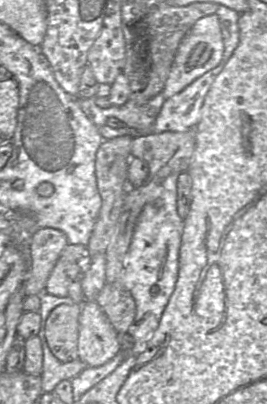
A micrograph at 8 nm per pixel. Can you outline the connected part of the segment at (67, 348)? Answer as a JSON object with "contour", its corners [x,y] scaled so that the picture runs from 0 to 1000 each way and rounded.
{"contour":[[[232,752],[206,760],[169,800],[169,834],[195,876],[251,899],[296,886],[296,780],[307,752]]]}

